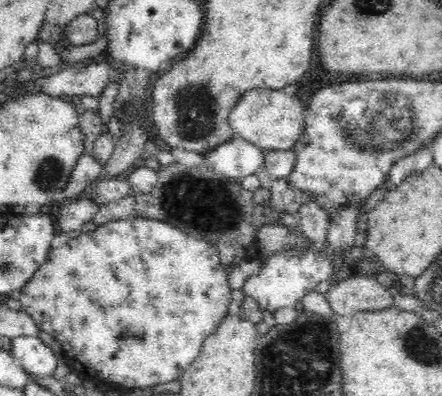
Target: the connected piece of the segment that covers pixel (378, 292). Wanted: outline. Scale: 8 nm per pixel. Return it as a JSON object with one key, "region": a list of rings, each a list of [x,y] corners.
{"region":[[[350,275],[334,283],[325,296],[331,310],[344,317],[351,317],[357,311],[376,311],[394,305],[393,291],[370,275]]]}

